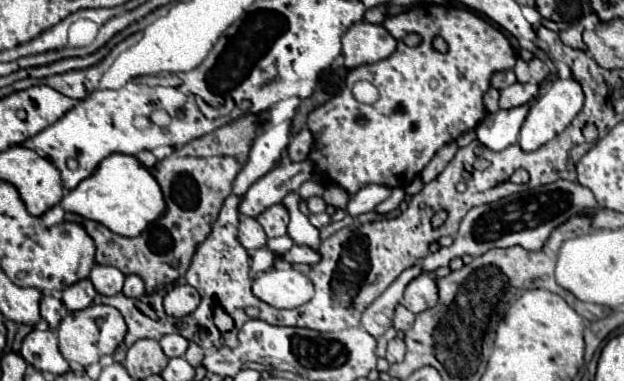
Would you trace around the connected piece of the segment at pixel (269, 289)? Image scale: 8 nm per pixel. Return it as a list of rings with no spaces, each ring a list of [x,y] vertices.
[[[280,267],[258,273],[252,291],[258,299],[276,309],[294,309],[314,297],[312,281],[294,267]]]

